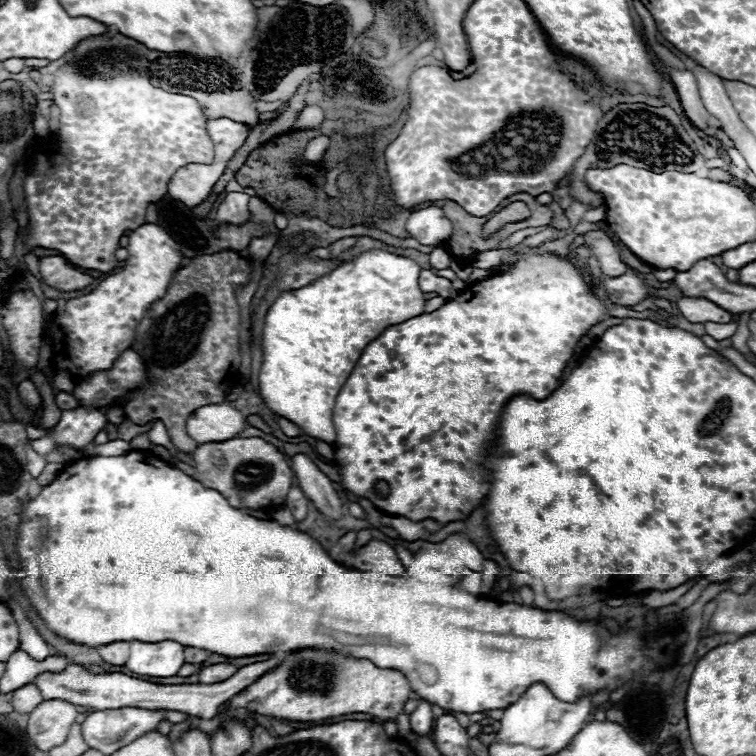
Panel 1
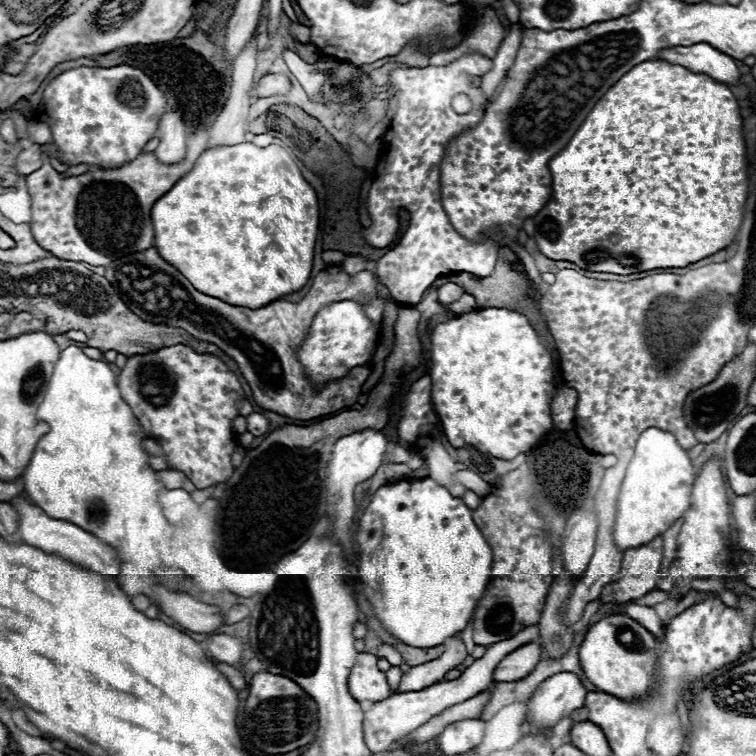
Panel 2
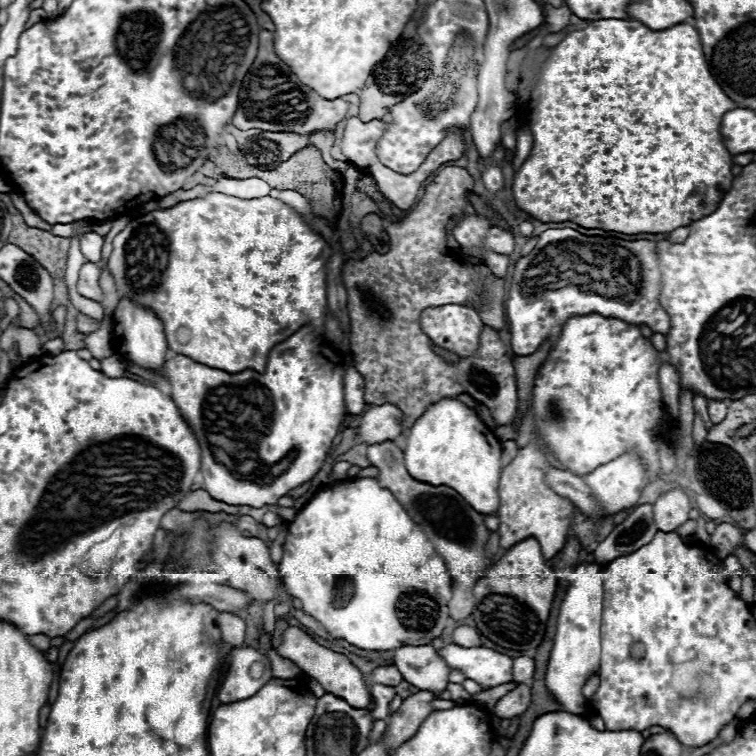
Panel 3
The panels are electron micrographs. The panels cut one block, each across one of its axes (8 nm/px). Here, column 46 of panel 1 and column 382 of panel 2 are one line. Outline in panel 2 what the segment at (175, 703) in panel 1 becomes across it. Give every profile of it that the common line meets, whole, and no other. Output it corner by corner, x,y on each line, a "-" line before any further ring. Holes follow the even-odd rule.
360,652
356,658
356,664
348,678
348,688
350,688
350,694
358,702
364,702
364,700
378,702
378,700
384,700
390,696
386,676
384,676
384,672
378,670
376,662
378,662
378,658
374,654
366,654
366,652

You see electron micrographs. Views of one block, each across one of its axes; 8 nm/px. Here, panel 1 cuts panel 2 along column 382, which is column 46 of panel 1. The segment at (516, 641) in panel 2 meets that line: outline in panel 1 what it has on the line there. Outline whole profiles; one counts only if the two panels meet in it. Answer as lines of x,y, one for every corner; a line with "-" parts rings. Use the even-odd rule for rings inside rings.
44,700
32,712
28,720
28,738
36,744
38,750
48,752
54,746
60,746
70,726
76,720
74,704
66,700

